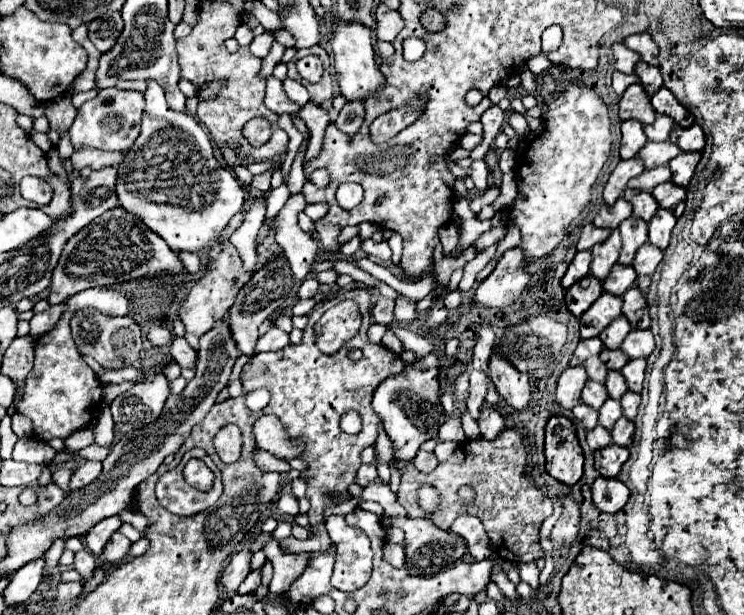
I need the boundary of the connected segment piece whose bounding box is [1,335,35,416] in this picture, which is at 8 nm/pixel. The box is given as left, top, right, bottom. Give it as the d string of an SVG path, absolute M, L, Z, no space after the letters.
M27 335L27 337L17 337L17 339L9 345L9 351L5 351L5 359L3 359L3 365L1 365L1 373L7 375L9 379L13 379L17 386L15 401L8 409L10 416L16 413L17 403L23 395L25 377L27 377L27 373L29 373L31 367L33 367L33 343L35 343L35 341L33 341L31 335Z

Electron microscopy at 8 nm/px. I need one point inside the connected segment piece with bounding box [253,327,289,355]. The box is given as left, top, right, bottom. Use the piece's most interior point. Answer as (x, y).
(274, 339)

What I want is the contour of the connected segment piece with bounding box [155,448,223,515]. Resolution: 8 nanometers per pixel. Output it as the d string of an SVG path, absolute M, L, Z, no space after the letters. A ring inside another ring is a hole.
M201 448L189 449L184 454L179 465L171 471L167 471L159 481L157 481L157 489L155 495L159 499L159 503L175 513L175 515L195 515L199 511L209 509L213 503L217 503L217 499L223 493L223 485L221 485L221 471L219 467L213 463L213 459ZM199 458L203 459L207 467L211 467L215 476L215 483L211 487L211 491L197 491L193 487L189 487L183 479L183 467L189 459Z

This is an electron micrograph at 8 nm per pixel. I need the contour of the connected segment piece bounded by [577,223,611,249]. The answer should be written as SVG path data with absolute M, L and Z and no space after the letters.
M589 223L589 225L585 225L583 231L581 231L577 249L591 249L593 245L603 243L603 239L605 239L609 233L611 233L609 229L599 229L599 227L595 227L593 223Z

